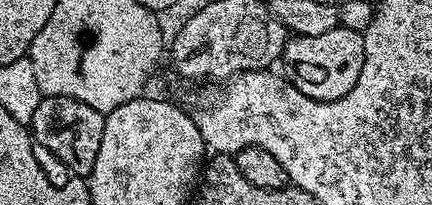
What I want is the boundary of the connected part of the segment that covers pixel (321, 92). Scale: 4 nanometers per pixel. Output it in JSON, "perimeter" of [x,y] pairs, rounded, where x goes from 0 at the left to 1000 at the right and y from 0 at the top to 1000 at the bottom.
{"perimeter":[[[782,132],[748,171],[713,180],[676,176],[655,239],[653,312],[664,312],[664,356],[690,449],[729,493],[778,493],[819,424],[845,307],[840,166],[826,137]]]}

